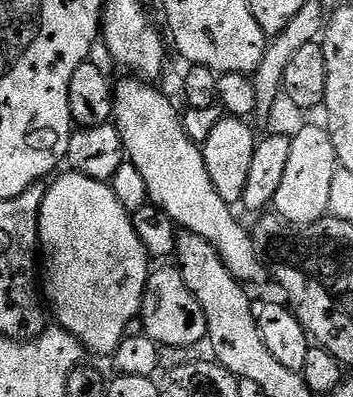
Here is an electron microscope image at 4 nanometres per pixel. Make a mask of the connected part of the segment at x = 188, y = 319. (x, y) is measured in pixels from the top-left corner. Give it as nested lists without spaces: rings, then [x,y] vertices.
[[[162,264],[151,273],[146,281],[146,294],[142,298],[141,333],[157,342],[159,347],[194,346],[207,337],[204,308],[196,300],[196,296],[188,288],[182,271],[174,264]]]

